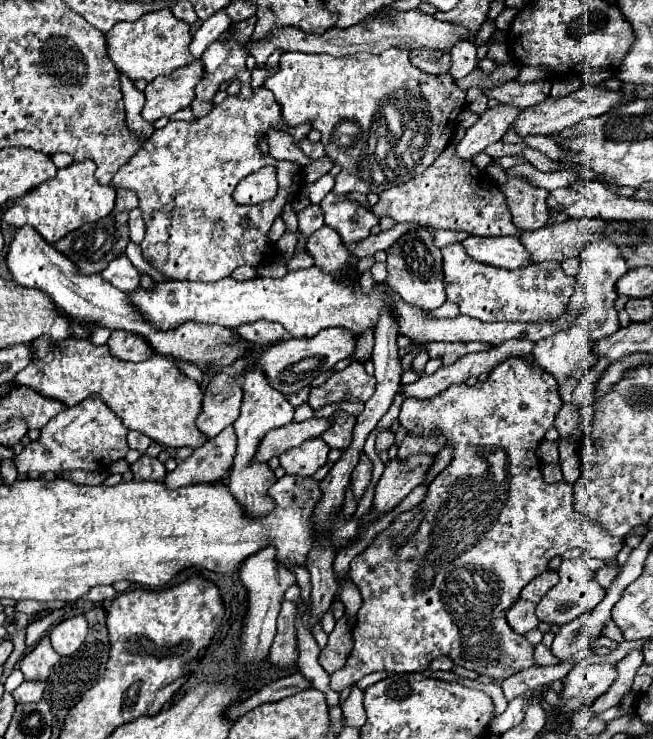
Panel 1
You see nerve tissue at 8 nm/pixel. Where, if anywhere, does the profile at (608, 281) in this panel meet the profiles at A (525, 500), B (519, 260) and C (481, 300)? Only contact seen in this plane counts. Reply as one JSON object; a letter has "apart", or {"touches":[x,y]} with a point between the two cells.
{"A":{"touches":[553,377]},"B":"apart","C":{"touches":[571,294]}}

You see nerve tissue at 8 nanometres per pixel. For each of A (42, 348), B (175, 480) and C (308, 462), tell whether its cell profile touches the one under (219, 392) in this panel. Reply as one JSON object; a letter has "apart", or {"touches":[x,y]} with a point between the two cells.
{"A":{"touches":[197,416]},"B":{"touches":[220,431]},"C":"apart"}

